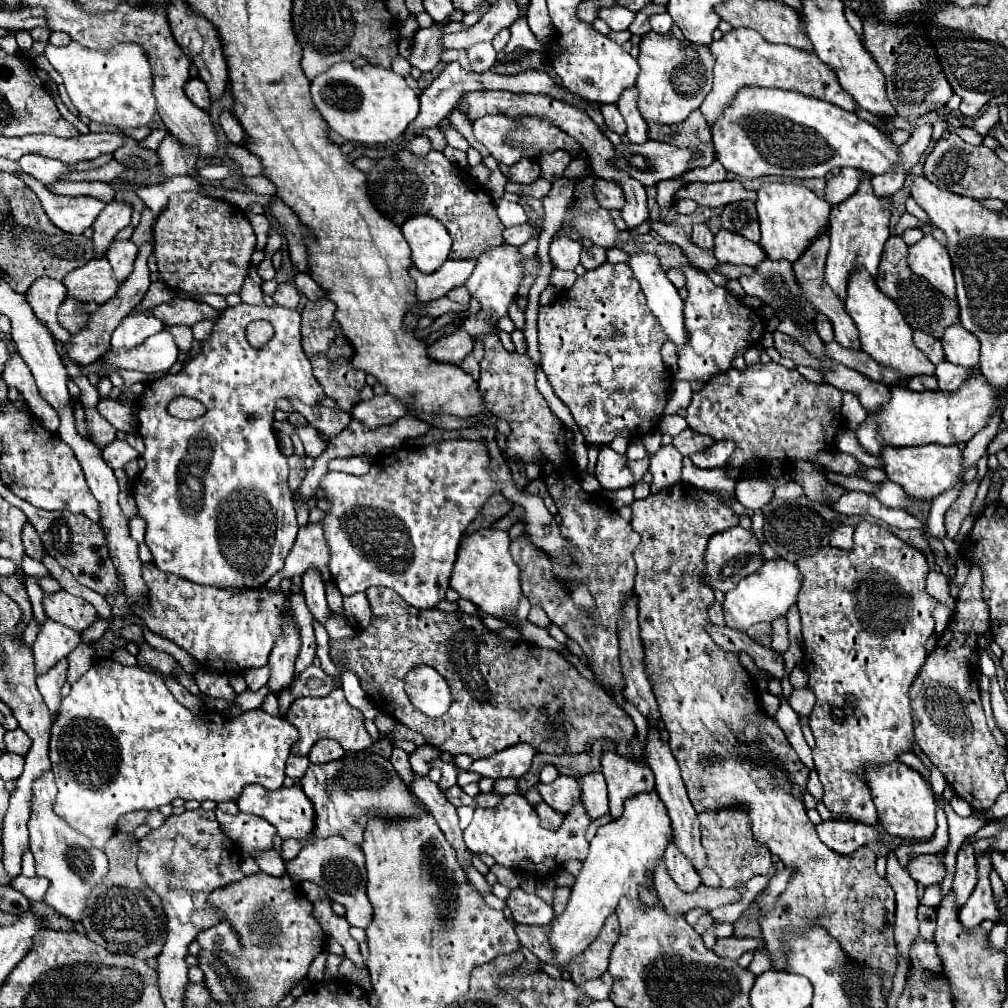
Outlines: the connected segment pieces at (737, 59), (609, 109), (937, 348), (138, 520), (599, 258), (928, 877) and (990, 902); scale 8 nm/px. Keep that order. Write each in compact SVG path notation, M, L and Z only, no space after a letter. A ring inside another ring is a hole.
M732 29L726 33L720 41L712 41L710 49L716 57L714 65L714 87L706 95L704 103L700 105L700 111L704 113L706 121L712 125L716 117L720 117L722 109L730 105L734 99L736 91L742 87L774 87L774 89L788 89L788 91L798 91L816 99L824 99L828 103L834 103L846 111L854 111L856 103L850 95L844 93L844 89L838 85L838 79L822 61L818 59L816 53L806 53L806 51L796 51L786 45L774 45L764 41L760 33L754 29Z
M602 105L602 115L604 115L604 121L606 121L606 127L616 131L620 137L626 133L626 123L622 121L622 115L618 111L616 105Z
M914 331L914 343L916 343L916 347L918 347L922 353L926 353L926 357L928 357L934 365L938 365L938 363L944 359L944 349L942 349L940 341L936 341L934 337L930 337L930 335L922 333L922 331Z
M134 515L134 517L128 521L128 527L130 527L130 535L132 535L138 543L144 543L144 527L146 527L146 521L144 521L140 515Z
M588 247L588 249L582 249L580 253L580 263L586 267L586 269L596 269L598 265L602 265L606 261L606 249L602 247Z
M918 855L910 859L908 873L916 883L928 887L934 883L942 883L942 879L946 877L946 867L938 861L936 855Z
M986 851L976 853L976 867L978 867L976 889L974 889L972 897L968 897L968 901L964 903L964 907L960 911L960 921L966 929L980 925L984 919L992 919L992 921L998 919L998 907L994 903L992 887L990 887L990 879L988 879L992 861Z

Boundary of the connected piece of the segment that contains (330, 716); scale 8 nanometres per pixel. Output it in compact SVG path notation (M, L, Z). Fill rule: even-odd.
M338 687L334 689L330 695L326 697L320 697L320 699L314 699L314 697L300 697L300 699L294 699L290 709L288 709L288 721L298 729L300 737L298 741L292 745L292 753L296 755L308 755L312 745L324 737L328 739L334 739L338 741L344 751L362 751L366 747L372 745L372 739L368 735L368 731L364 729L364 717L358 709L350 707L346 697L344 697L344 691Z

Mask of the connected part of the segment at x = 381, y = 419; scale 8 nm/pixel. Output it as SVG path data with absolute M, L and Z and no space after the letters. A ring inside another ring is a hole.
M388 393L382 397L374 397L374 399L368 399L368 401L362 401L358 403L354 409L352 409L352 415L366 423L368 427L376 429L380 425L390 425L394 423L396 419L404 417L406 415L406 403L402 399L394 399L390 397Z

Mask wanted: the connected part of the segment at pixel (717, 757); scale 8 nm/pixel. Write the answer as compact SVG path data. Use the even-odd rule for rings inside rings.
M676 483L670 489L648 495L642 501L632 503L632 529L642 537L640 545L634 549L636 561L636 587L640 609L640 639L644 645L644 667L652 683L652 691L658 701L658 709L666 731L670 733L670 749L674 759L680 765L682 779L686 783L692 807L696 813L706 809L724 809L730 805L740 805L750 811L754 835L776 853L786 867L794 869L786 891L778 897L774 909L766 911L760 921L762 939L772 955L774 967L786 971L784 937L790 933L804 933L812 925L818 925L834 937L842 951L854 959L862 961L872 969L890 969L890 977L896 971L896 945L894 945L894 891L888 881L876 875L876 855L866 845L854 851L854 857L844 857L828 849L816 835L814 825L806 817L802 805L802 795L806 793L808 769L798 759L796 751L788 743L784 731L778 723L768 717L758 705L758 685L754 677L740 665L736 653L728 653L718 647L706 631L708 609L714 605L714 591L702 583L702 557L706 551L708 539L730 527L738 525L738 515L726 505L726 499L720 491L704 491L690 483ZM702 759L708 759L710 767L702 765Z

